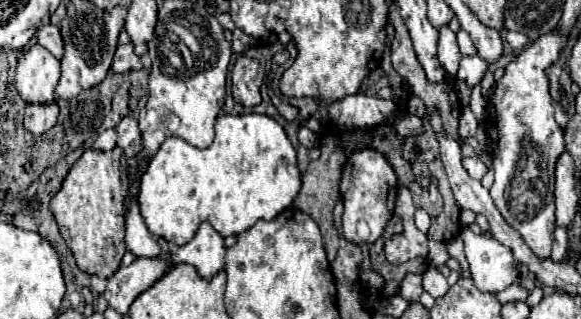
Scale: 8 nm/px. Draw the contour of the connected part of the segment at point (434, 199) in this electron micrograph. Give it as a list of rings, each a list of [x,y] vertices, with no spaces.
[[[431,181],[431,185],[427,189],[421,187],[419,183],[411,183],[409,185],[409,191],[413,195],[415,207],[425,209],[429,215],[439,215],[441,213],[443,199],[441,199],[441,195],[437,191],[437,181]]]

